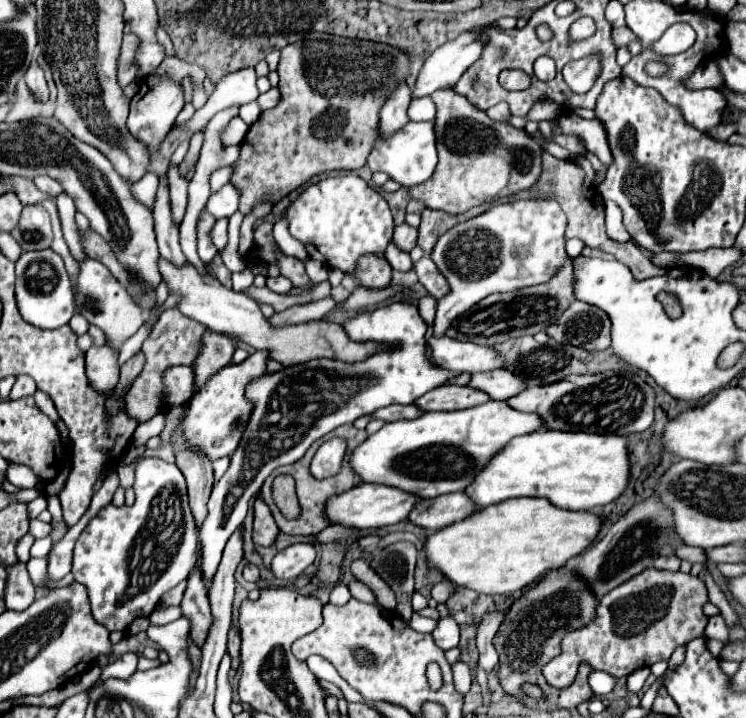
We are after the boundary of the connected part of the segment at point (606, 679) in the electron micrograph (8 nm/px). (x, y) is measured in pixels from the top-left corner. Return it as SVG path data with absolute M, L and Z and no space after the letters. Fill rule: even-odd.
M591 671L589 685L595 695L607 695L615 687L615 677L609 677L607 673L601 673L601 671Z

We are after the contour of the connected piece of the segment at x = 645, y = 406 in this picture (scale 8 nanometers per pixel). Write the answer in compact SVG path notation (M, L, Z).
M605 371L597 375L569 375L565 381L557 381L543 387L529 387L525 393L509 399L509 405L517 411L533 411L545 419L545 429L559 431L585 431L585 433L601 433L601 435L633 435L645 431L655 417L655 389L637 373L623 371Z

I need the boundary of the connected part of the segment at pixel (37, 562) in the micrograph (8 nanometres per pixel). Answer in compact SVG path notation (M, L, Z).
M43 557L43 559L29 559L27 561L27 571L29 571L29 575L31 575L31 581L35 583L35 587L37 585L41 585L41 581L45 579L45 573L47 573L47 559Z

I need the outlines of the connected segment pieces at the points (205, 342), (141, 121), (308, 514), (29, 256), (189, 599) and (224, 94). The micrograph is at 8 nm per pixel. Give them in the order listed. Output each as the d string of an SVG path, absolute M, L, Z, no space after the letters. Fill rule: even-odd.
M205 329L197 359L193 363L193 377L195 377L193 395L205 385L205 381L209 381L209 377L213 377L217 371L221 371L225 365L231 363L235 349L237 345L233 337Z
M153 75L141 79L139 91L131 99L131 113L129 113L129 119L127 119L127 129L137 141L141 141L147 147L149 155L155 155L159 151L161 143L165 141L169 131L173 129L175 117L183 109L183 103L185 103L183 93L181 93L179 85L175 85L171 79L153 77Z
M305 455L305 457L299 459L297 463L291 463L291 465L285 465L285 467L275 469L275 471L267 477L267 481L263 483L261 493L263 493L263 499L265 499L265 503L269 505L273 517L275 517L275 523L277 523L279 531L281 531L281 533L287 533L287 535L303 535L303 537L305 537L305 535L321 533L325 527L329 527L329 519L325 519L325 507L327 507L327 501L329 501L333 495L341 495L341 493L345 493L345 491L349 491L349 489L353 489L355 485L361 485L361 483L363 483L363 479L361 479L353 469L349 469L349 463L347 463L347 461L345 461L343 471L341 471L337 477L325 479L325 481L313 481L313 477L309 477L309 471L307 471L307 455ZM281 473L291 475L291 477L295 479L295 483L297 483L297 497L299 497L299 505L301 505L301 517L299 517L299 519L293 519L293 521L287 521L287 519L279 513L279 509L275 507L275 503L273 503L273 499L271 499L271 483L273 483L273 479L275 479L277 475L281 475Z
M53 249L43 251L27 251L15 263L17 283L15 283L15 297L21 317L41 329L57 329L65 325L75 313L73 301L73 285L65 271L63 259Z
M195 567L195 573L189 575L189 585L187 585L187 591L183 595L181 609L183 609L185 617L193 619L191 639L201 649L207 635L209 635L213 615L211 615L207 593L205 593L205 585L201 585L201 573L197 573L197 567Z
M253 67L241 69L237 73L225 75L225 79L221 79L213 91L213 95L209 97L209 101L195 111L195 115L185 123L185 127L197 131L203 125L207 125L207 121L221 109L231 107L231 105L245 105L251 103L259 97L257 91L257 75L253 71Z

